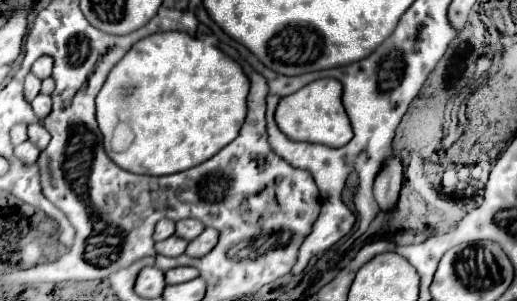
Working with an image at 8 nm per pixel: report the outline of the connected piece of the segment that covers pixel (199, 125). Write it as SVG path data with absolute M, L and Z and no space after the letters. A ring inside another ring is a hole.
M162 31L162 33L154 33L154 35L148 35L140 41L136 41L136 45L132 45L132 49L114 65L114 69L110 71L104 87L100 89L98 97L96 97L96 119L98 119L98 125L100 125L100 131L104 135L104 149L108 153L108 157L120 165L122 169L126 171L132 171L132 173L140 173L140 175L170 175L170 173L178 173L178 171L186 171L190 167L196 167L204 161L208 161L210 157L214 157L220 149L224 149L230 141L234 141L234 137L238 135L244 119L246 119L246 97L248 97L248 89L250 89L250 81L246 77L246 73L242 71L242 67L230 57L226 55L224 51L220 51L218 47L202 41L202 39L196 39L184 31ZM124 125L128 127L128 135L124 133L122 135L122 141L118 141L118 133L116 129Z

